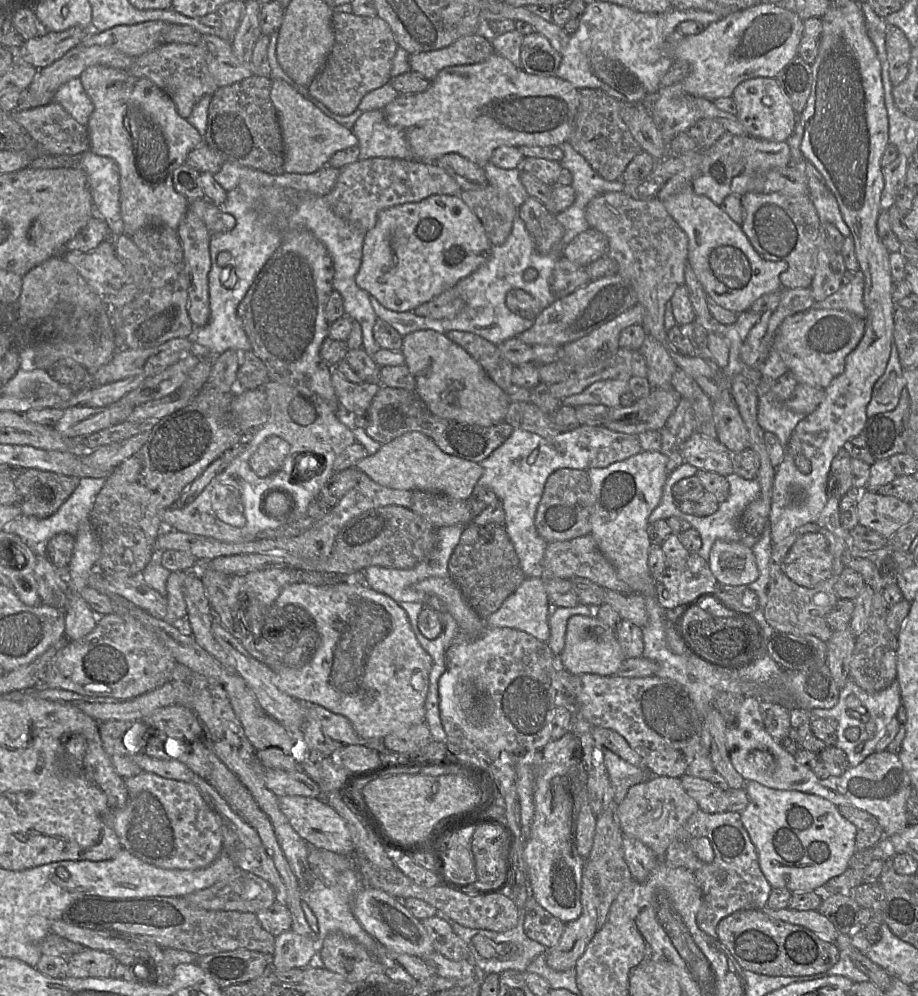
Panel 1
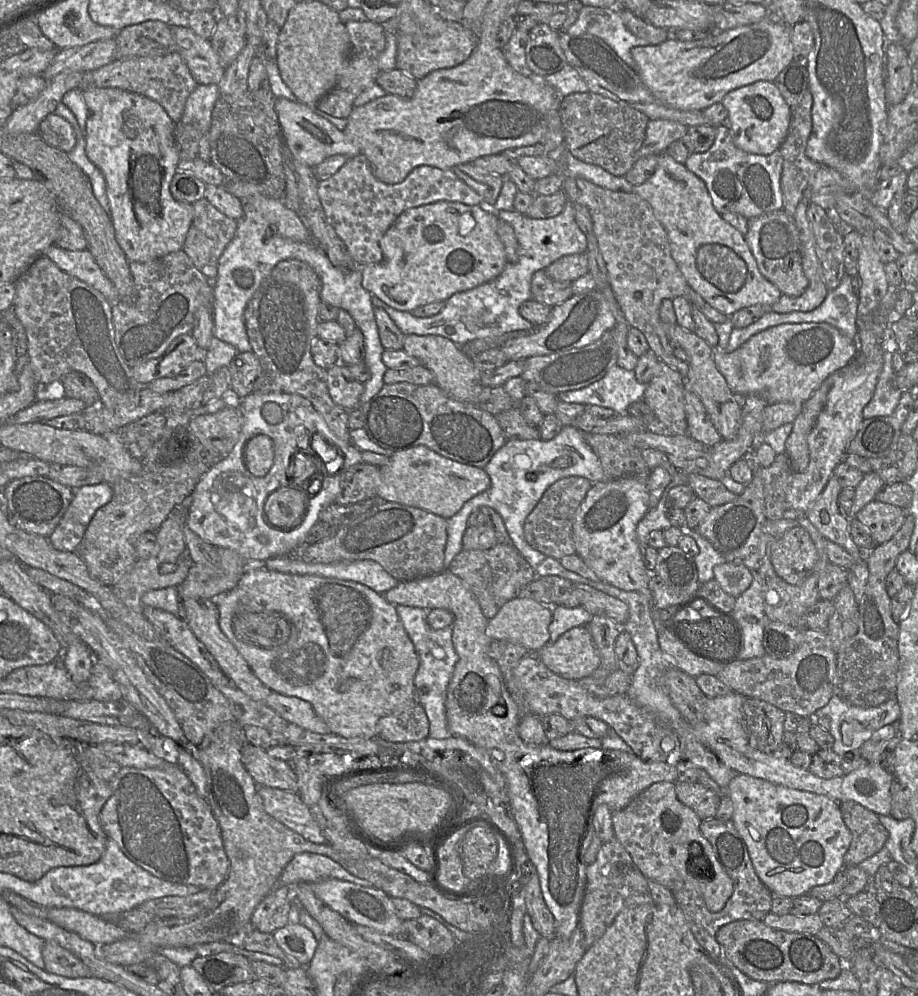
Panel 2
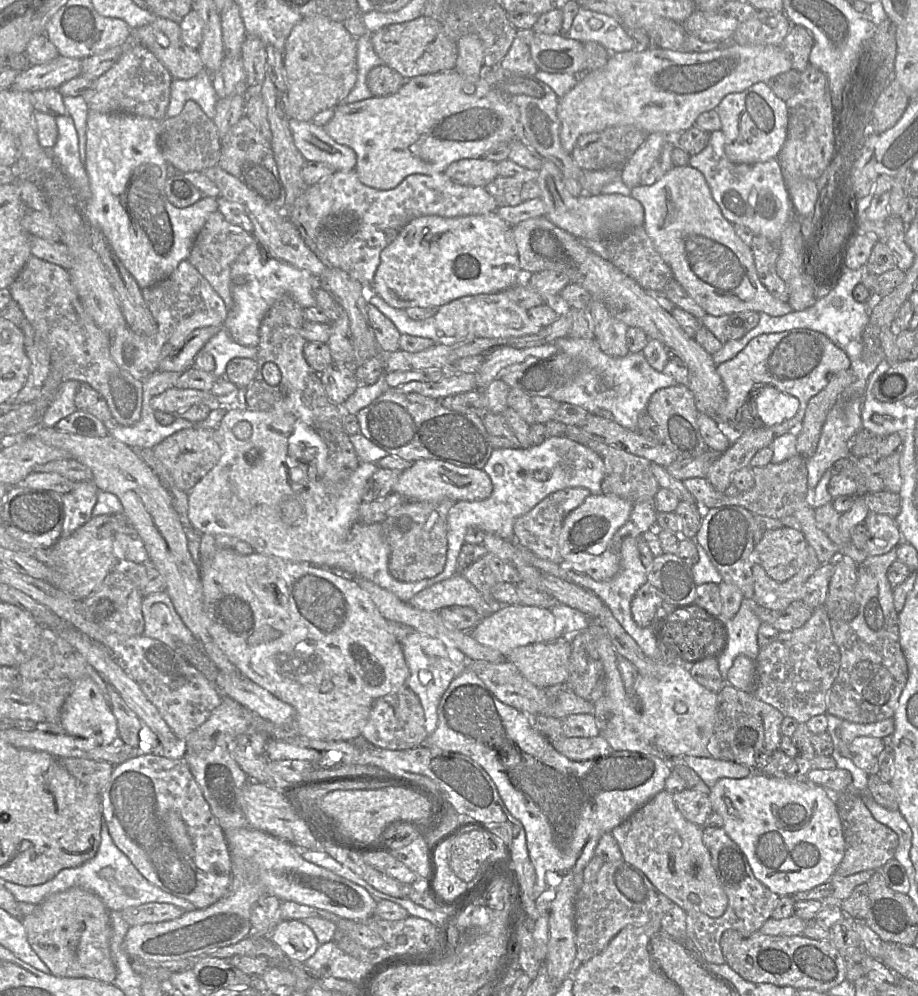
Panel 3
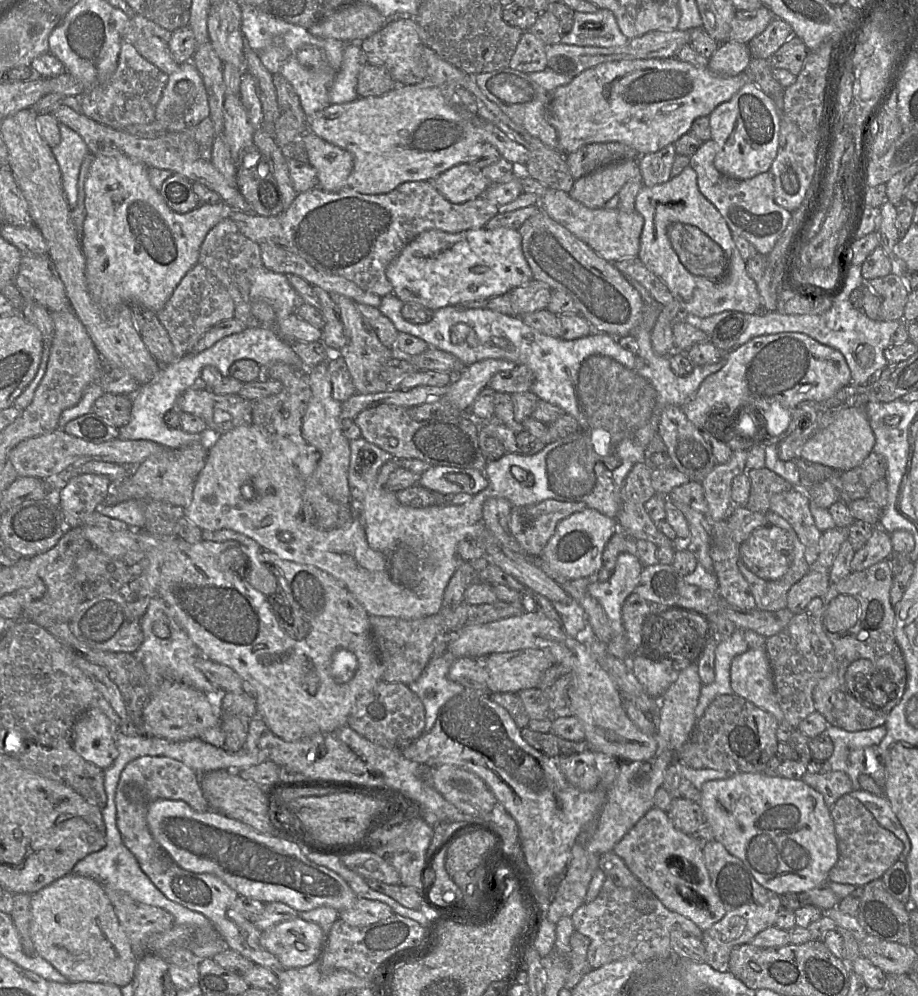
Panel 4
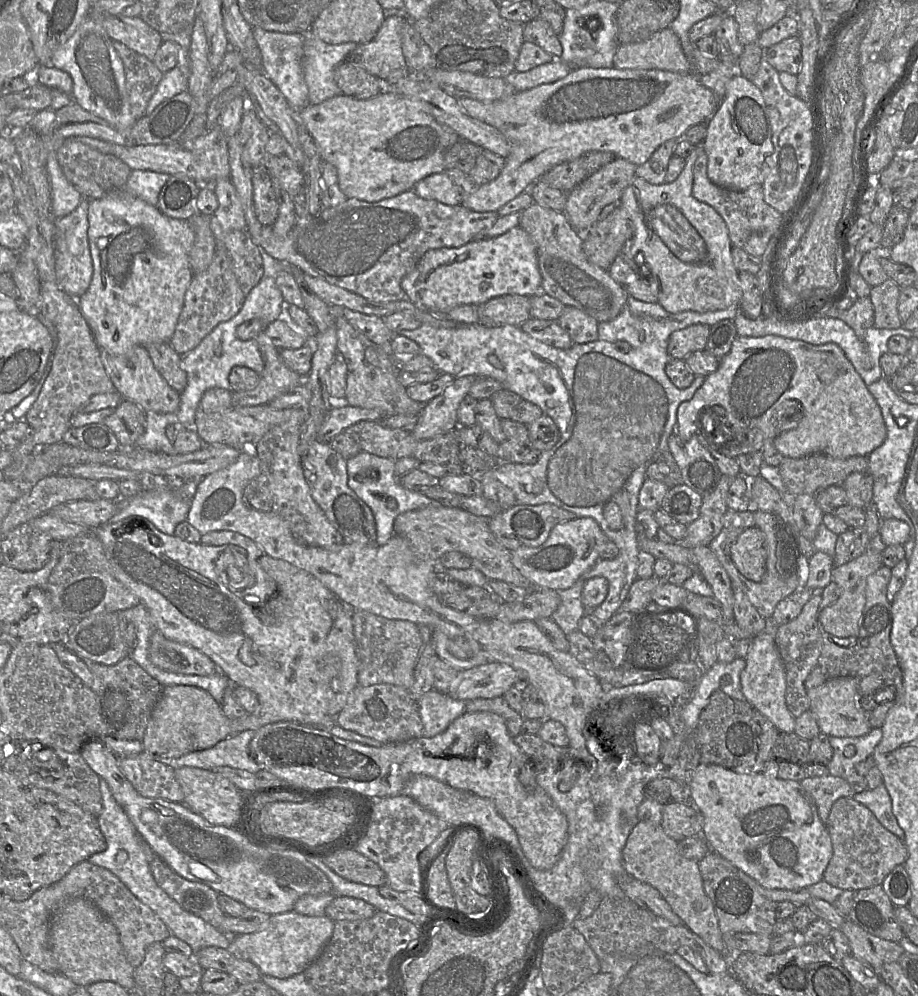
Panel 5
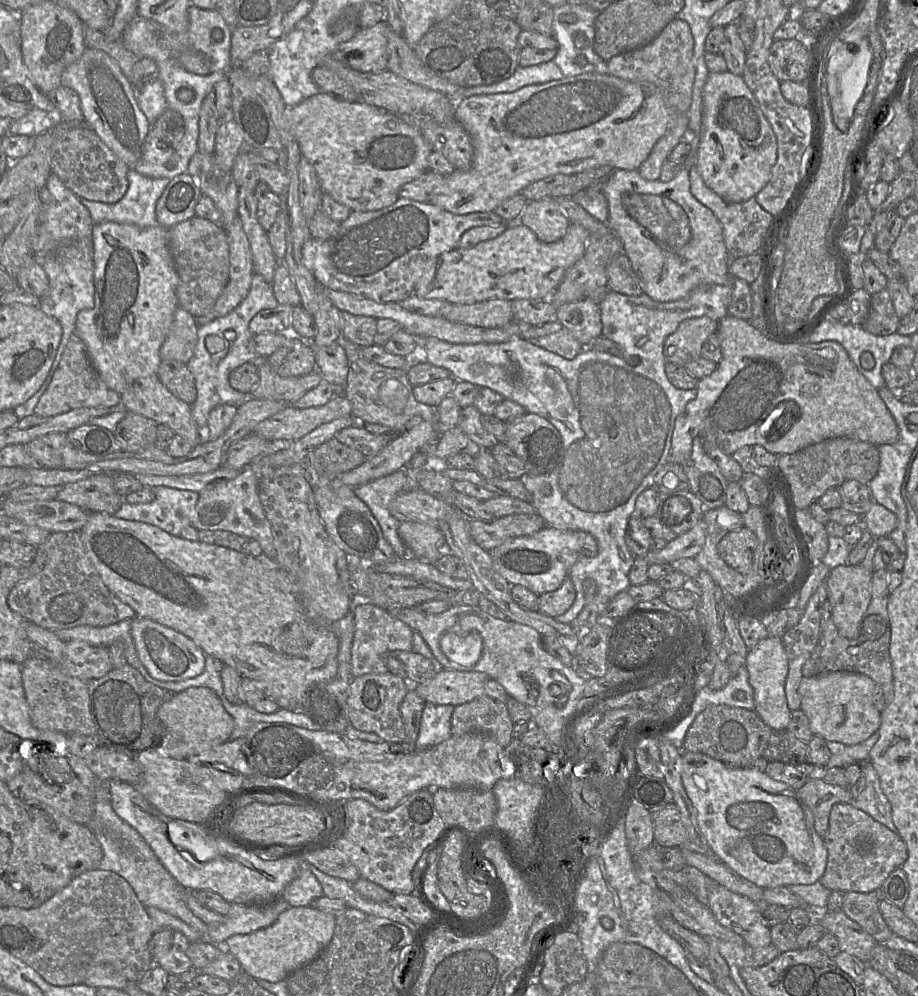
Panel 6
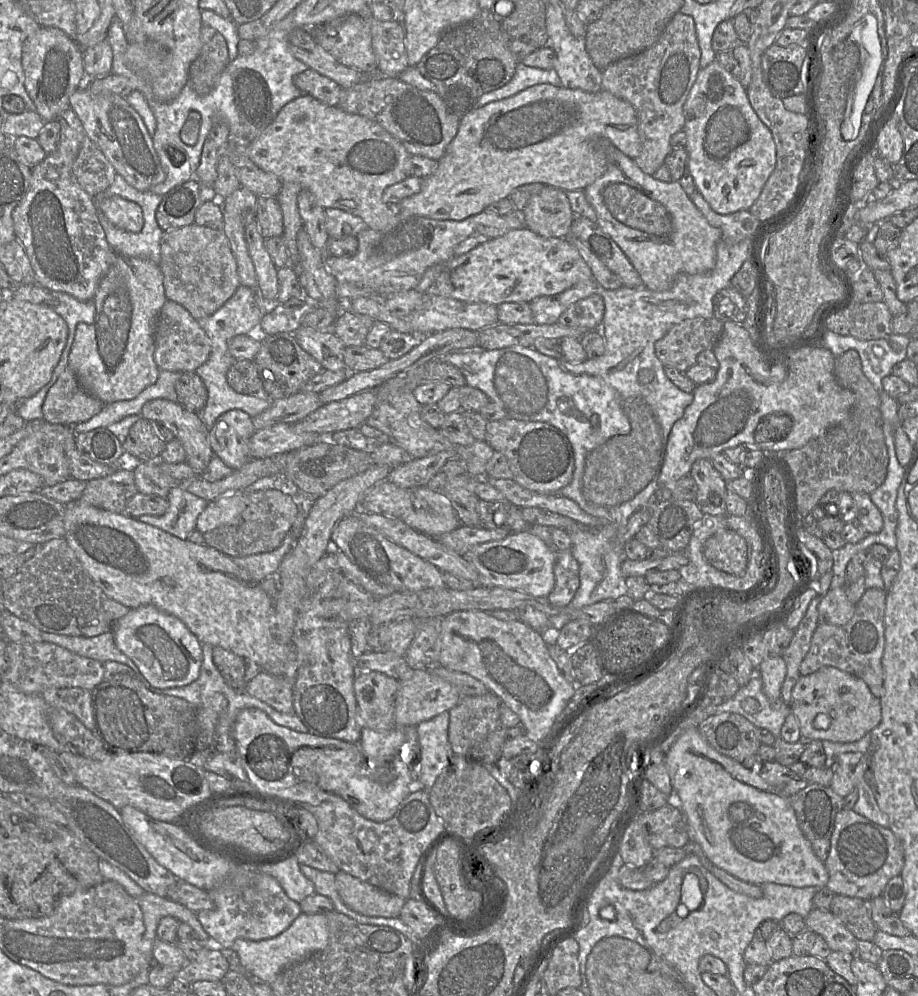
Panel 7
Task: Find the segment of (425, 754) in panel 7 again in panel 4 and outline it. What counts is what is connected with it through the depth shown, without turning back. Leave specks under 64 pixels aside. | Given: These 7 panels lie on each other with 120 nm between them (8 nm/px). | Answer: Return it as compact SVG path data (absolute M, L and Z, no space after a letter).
M448 651L438 658L431 658L421 675L407 685L423 704L424 732L433 728L440 708L465 690L464 686L448 678L450 666L456 659Z

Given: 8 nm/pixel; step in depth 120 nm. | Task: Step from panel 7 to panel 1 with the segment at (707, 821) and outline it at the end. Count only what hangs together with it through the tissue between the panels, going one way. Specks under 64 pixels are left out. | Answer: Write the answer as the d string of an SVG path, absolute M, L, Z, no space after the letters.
M746 781L744 790L749 803L741 812L741 821L753 842L760 868L772 888L785 888L791 893L822 890L832 878L843 874L856 851L856 827L843 817L831 801L815 794L778 790L756 781Z

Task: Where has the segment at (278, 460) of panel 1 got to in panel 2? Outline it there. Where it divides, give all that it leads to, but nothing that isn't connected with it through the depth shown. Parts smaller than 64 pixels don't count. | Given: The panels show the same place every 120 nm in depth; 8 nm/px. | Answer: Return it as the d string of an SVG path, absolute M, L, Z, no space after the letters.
M266 435L253 437L246 445L244 461L248 470L256 477L265 476L274 463L274 443Z

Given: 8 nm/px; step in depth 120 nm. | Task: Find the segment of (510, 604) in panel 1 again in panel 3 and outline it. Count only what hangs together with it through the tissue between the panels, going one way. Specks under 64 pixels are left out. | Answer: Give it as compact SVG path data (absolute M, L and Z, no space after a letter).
M513 604L500 608L483 618L470 632L472 638L483 646L508 655L512 650L535 644L552 641L563 634L557 632L555 616L549 609L537 606Z

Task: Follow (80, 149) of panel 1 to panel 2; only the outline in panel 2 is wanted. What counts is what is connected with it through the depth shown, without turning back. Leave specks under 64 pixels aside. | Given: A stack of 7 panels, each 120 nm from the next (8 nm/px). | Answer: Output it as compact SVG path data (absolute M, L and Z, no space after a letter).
M54 113L44 118L37 133L49 146L65 153L70 152L77 143L76 134L71 124Z

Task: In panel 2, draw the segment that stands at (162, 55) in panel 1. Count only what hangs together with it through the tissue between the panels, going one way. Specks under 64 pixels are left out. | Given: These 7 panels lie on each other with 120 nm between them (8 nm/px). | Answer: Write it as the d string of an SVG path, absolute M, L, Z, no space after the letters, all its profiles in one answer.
M175 51L165 56L117 59L110 64L86 72L78 88L81 91L93 88L119 88L144 95L158 102L176 123L181 121L186 100L197 85L188 66Z

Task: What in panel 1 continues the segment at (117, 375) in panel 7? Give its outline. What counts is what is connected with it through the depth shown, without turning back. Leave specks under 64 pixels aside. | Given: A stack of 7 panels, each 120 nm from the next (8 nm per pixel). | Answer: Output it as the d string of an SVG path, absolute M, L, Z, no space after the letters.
M95 65L84 70L80 80L94 105L87 124L89 150L96 155L113 159L119 167L123 234L131 237L144 227L168 227L177 230L190 208L190 202L175 190L173 172L185 163L190 151L202 144L202 135L187 119L178 114L172 99L147 78L133 76L126 70Z

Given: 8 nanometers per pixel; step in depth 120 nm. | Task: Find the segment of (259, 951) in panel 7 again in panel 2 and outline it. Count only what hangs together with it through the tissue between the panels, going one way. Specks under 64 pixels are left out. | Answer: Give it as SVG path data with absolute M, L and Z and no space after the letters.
M289 922L272 934L284 953L295 958L301 966L306 967L311 962L318 945L311 930L299 922Z

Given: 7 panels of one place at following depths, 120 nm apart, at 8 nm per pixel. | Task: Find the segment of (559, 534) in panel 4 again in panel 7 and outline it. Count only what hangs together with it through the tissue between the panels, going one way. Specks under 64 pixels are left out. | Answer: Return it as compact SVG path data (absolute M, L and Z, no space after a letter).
M521 532L511 534L502 540L477 545L464 557L479 573L480 586L502 587L535 597L547 597L555 586L556 555L556 550L536 535Z

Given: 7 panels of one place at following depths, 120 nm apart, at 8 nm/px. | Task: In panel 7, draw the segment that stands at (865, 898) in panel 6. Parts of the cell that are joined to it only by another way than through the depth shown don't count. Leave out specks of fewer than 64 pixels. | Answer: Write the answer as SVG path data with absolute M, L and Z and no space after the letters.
M836 895L830 912L839 918L858 940L873 941L878 929L871 917L867 901L856 897Z

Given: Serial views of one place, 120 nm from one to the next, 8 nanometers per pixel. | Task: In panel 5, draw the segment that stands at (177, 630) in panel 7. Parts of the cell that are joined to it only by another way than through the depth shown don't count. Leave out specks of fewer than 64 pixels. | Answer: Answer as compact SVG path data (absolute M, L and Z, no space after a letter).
M158 630L150 638L149 658L157 667L177 674L207 676L218 671L213 661L201 651L168 640Z

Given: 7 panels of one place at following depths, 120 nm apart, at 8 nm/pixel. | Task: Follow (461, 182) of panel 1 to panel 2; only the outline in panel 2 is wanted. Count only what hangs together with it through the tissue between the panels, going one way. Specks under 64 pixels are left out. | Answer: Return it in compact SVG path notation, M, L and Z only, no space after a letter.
M471 163L458 164L450 169L476 191L484 203L489 205L495 203L503 184L503 178L500 174L486 172Z

